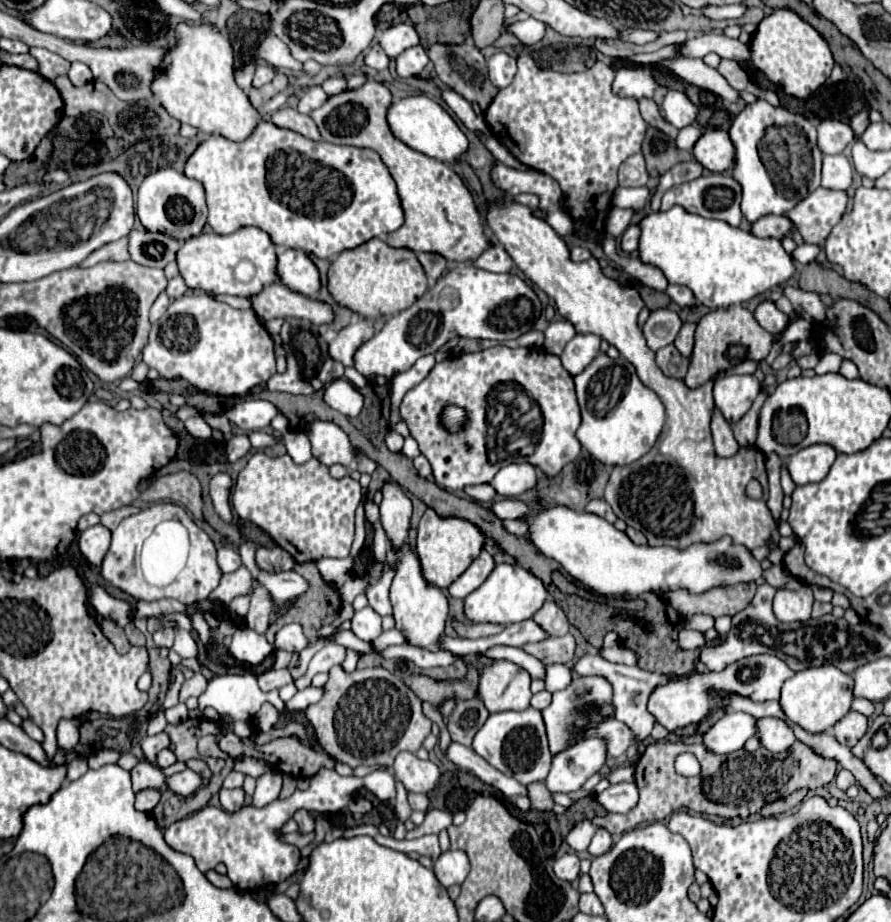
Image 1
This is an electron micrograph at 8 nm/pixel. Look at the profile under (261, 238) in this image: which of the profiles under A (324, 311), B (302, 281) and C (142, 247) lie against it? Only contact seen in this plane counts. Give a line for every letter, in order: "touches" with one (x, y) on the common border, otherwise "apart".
A: touches (264, 287)
B: touches (277, 264)
C: touches (177, 251)

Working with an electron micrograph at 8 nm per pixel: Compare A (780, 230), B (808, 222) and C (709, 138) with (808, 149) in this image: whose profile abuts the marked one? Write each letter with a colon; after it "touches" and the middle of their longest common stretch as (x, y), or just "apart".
A: touches (767, 215)
B: touches (802, 199)
C: touches (734, 148)

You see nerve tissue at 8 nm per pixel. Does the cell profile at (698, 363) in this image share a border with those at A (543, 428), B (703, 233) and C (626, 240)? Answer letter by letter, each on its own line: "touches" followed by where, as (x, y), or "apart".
A: apart
B: touches (727, 306)
C: apart

